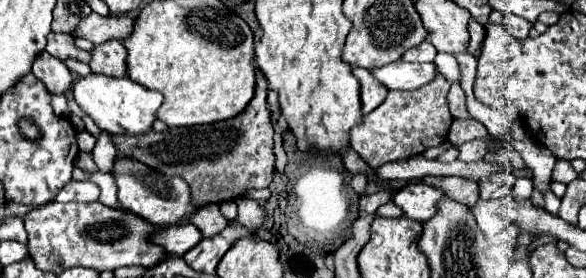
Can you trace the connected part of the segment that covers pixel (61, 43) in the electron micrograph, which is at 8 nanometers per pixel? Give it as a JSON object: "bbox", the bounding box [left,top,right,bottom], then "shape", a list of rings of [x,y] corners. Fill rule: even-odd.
{"bbox":[45,33,91,63],"shape":[[[49,33],[45,51],[49,55],[61,59],[61,61],[65,61],[65,59],[77,59],[81,63],[89,63],[91,61],[91,53],[77,49],[75,47],[75,39],[71,35],[65,35],[65,33]]]}

